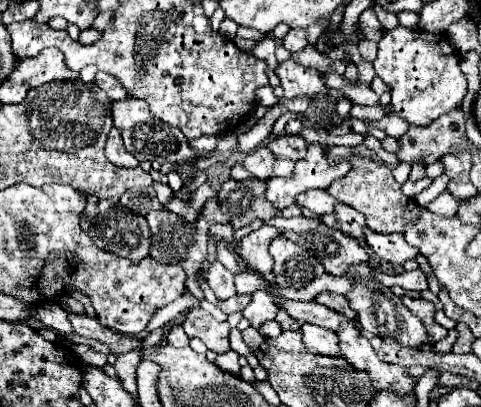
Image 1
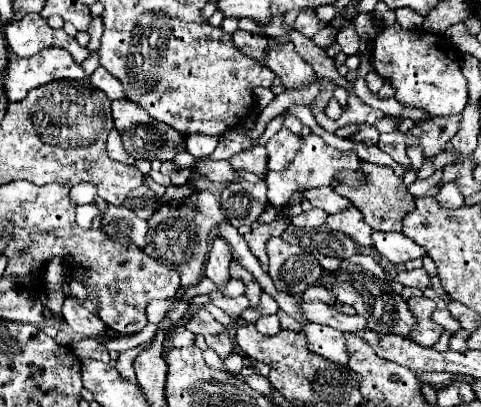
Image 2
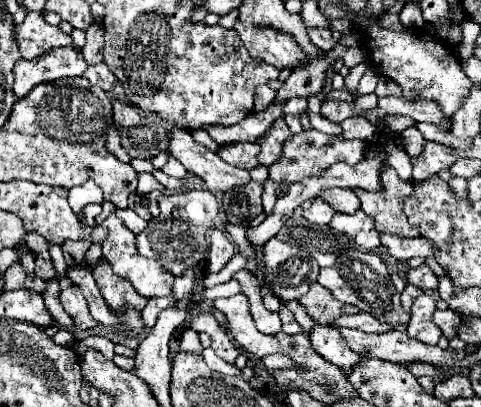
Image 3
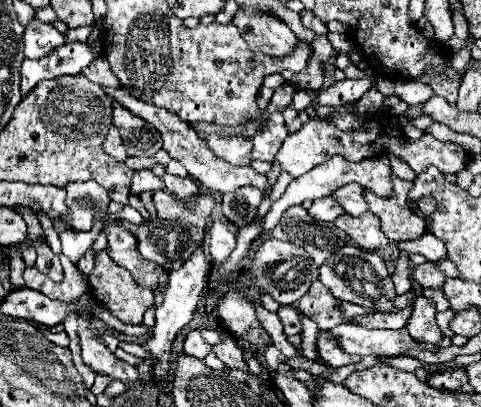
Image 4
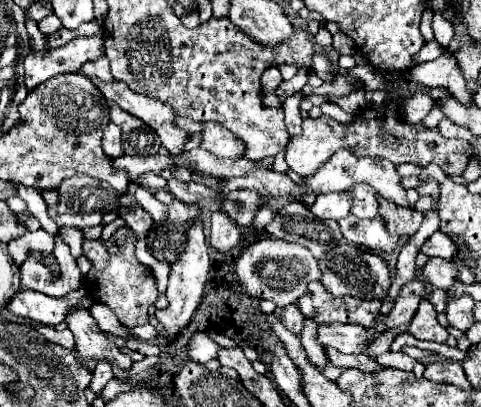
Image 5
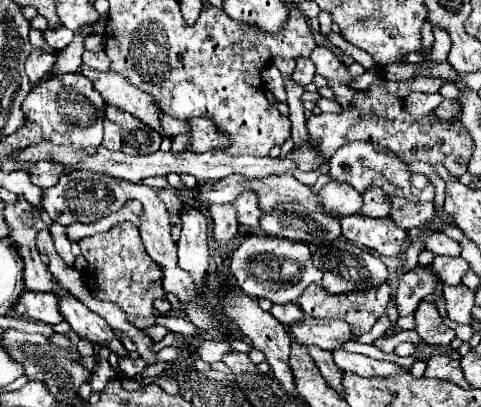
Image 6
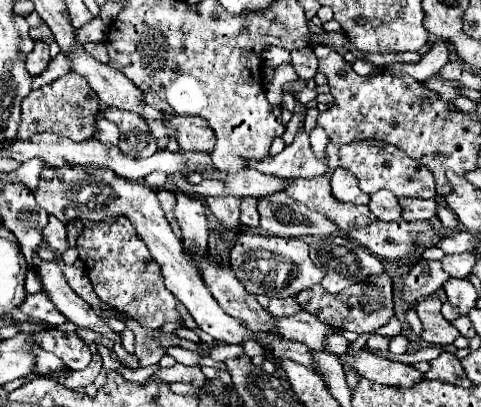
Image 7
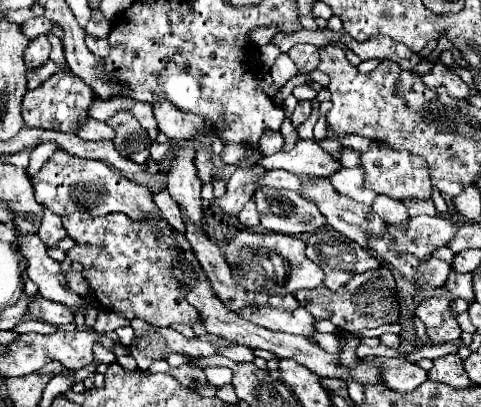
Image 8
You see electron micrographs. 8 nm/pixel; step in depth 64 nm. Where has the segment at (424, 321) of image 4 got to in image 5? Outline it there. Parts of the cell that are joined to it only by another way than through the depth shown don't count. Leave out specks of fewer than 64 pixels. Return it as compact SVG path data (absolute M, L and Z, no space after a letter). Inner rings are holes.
M426 298L420 300L420 306L414 318L410 320L408 332L418 340L430 340L430 342L446 342L448 338L448 330L438 324L436 310Z

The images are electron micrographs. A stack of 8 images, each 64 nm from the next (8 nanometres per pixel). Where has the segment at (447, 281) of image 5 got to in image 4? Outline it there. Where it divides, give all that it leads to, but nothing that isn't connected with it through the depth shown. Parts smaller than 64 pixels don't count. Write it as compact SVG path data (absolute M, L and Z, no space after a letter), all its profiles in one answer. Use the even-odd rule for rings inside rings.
M424 262L422 266L414 268L412 280L418 282L422 288L442 288L446 276L434 266L434 262Z

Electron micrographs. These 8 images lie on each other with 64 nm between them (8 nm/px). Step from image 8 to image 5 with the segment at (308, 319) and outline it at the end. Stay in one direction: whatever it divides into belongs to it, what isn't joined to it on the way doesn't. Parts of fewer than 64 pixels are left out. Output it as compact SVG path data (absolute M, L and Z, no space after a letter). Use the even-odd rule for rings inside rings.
M322 324L318 326L318 342L332 346L344 354L364 354L364 350L380 336L376 328L360 328L360 324Z

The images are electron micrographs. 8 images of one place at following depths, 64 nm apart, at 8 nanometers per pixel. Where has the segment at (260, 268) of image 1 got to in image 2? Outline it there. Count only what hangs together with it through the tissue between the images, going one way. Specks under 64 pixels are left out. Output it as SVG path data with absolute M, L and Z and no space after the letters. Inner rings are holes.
M280 212L280 220L274 220L274 222L270 222L270 224L262 224L262 226L250 230L248 234L244 234L244 240L246 240L248 248L250 248L250 252L260 260L262 266L268 264L266 242L268 242L272 236L280 236L280 234L286 230L284 226L288 226L288 220L290 220L290 218Z

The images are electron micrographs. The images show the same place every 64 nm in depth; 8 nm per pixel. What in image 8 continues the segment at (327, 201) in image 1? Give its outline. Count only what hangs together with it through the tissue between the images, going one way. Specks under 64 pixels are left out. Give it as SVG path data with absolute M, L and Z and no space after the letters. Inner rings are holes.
M378 194L374 204L372 204L372 210L386 222L386 224L406 224L406 220L410 218L408 216L408 210L402 202L398 200L392 200L390 196L384 196L384 194Z

